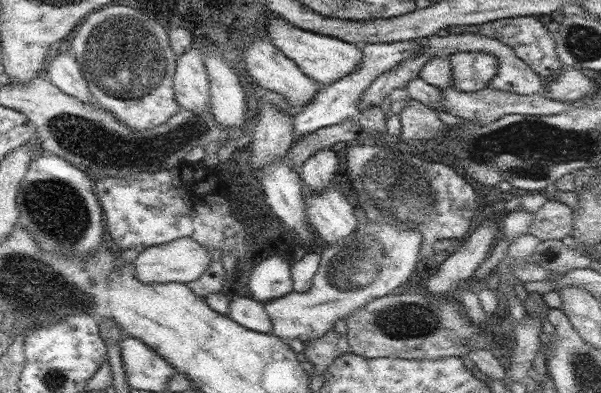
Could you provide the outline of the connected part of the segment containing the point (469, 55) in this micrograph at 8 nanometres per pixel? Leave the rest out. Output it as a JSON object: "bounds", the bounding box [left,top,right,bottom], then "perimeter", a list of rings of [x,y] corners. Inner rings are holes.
{"bounds":[450,51,499,92],"perimeter":[[[459,51],[450,57],[453,86],[459,92],[477,92],[487,88],[499,70],[499,61],[486,51]]]}

